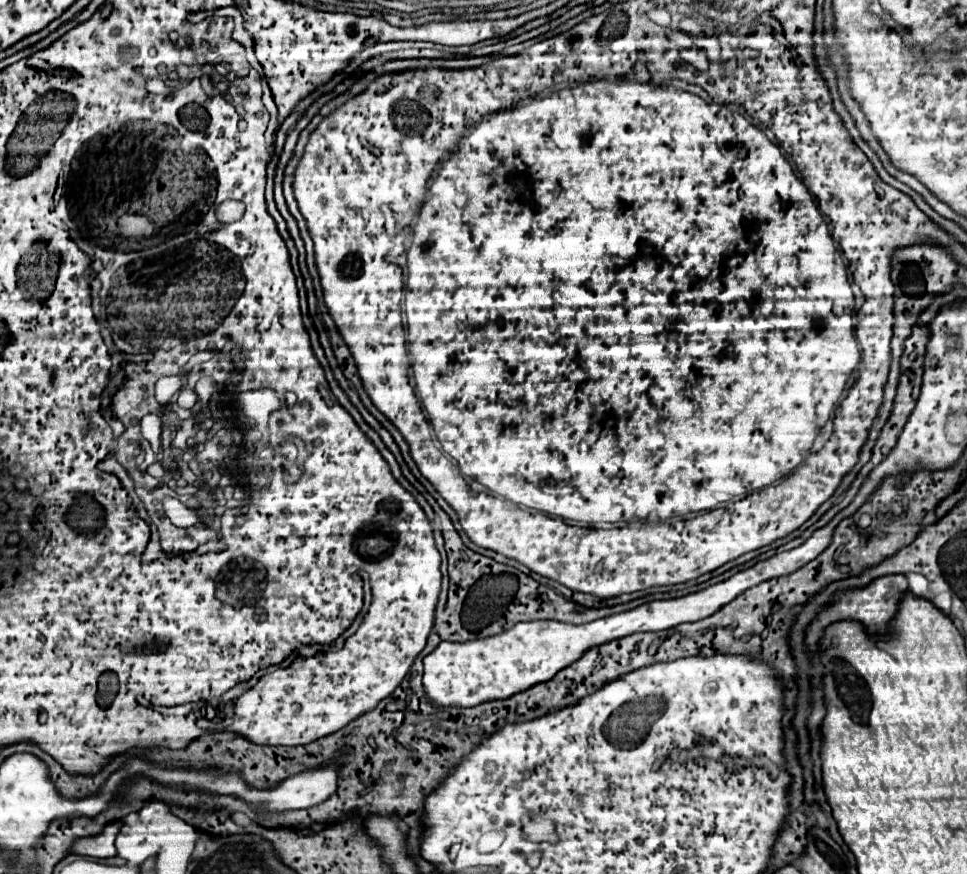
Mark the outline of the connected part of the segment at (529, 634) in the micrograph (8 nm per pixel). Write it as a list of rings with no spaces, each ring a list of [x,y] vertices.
[[[737,576],[725,582],[709,586],[705,590],[687,594],[673,600],[655,600],[635,610],[599,618],[587,624],[563,624],[555,620],[533,620],[521,622],[501,634],[469,640],[463,644],[441,642],[429,656],[425,656],[423,686],[429,704],[441,708],[473,708],[491,700],[505,700],[521,690],[529,690],[535,684],[547,682],[559,670],[577,662],[589,648],[601,646],[611,640],[631,636],[635,632],[661,632],[675,628],[683,622],[697,622],[737,598]]]

